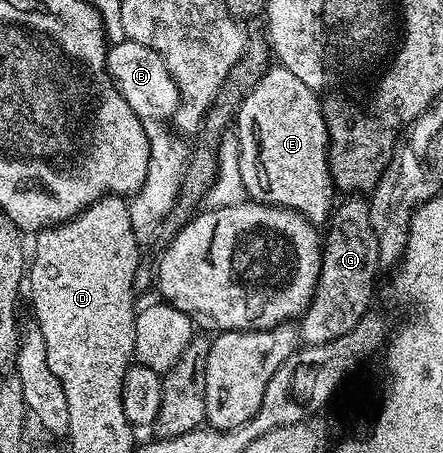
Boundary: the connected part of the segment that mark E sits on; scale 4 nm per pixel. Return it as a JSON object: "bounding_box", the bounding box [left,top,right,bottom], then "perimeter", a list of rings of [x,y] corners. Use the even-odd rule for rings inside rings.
{"bounding_box":[235,64,335,223],"perimeter":[[[280,64],[270,65],[264,76],[240,99],[235,130],[236,126],[239,176],[243,176],[246,195],[254,202],[268,202],[270,206],[284,206],[286,210],[303,214],[308,222],[324,223],[335,205],[335,187],[329,171],[329,129],[318,91],[307,88],[299,76],[287,72]]]}

